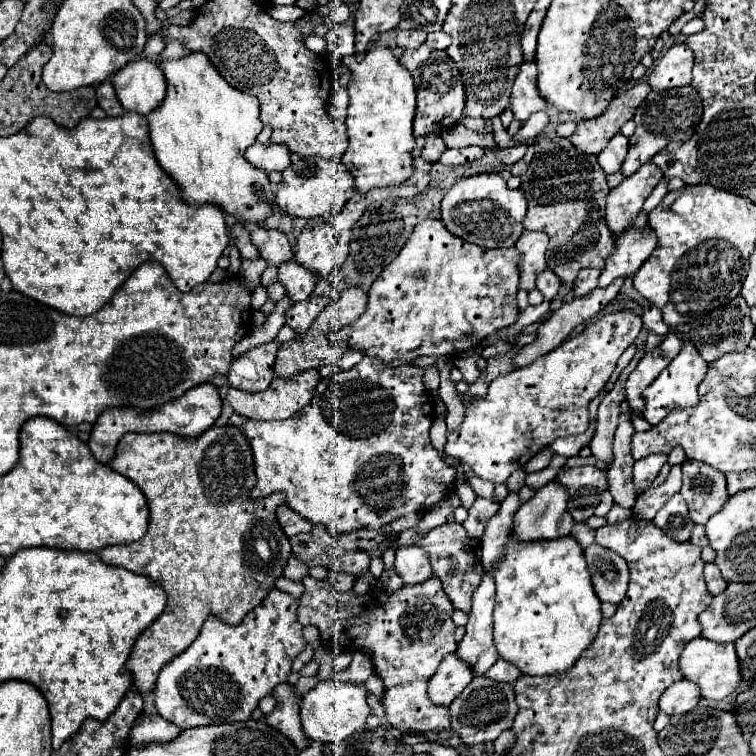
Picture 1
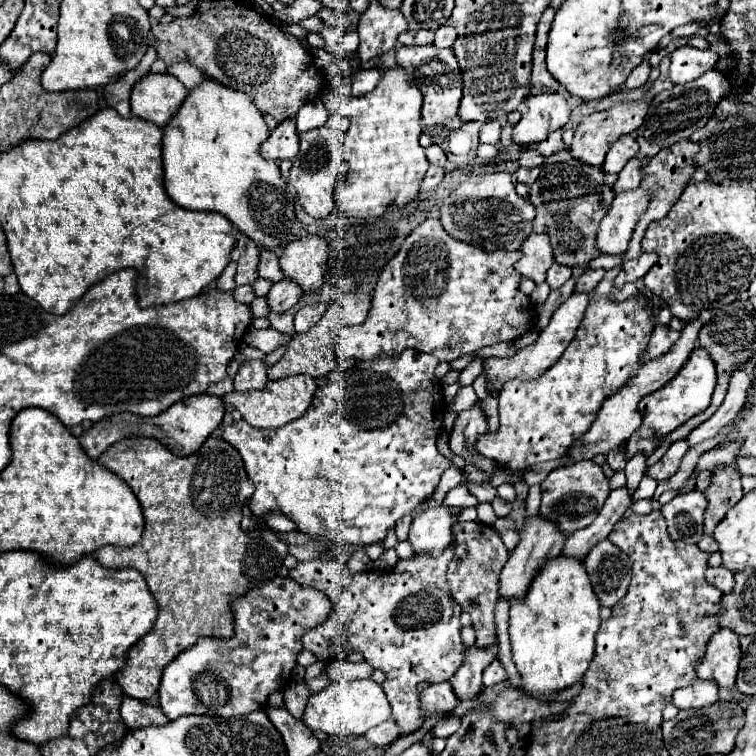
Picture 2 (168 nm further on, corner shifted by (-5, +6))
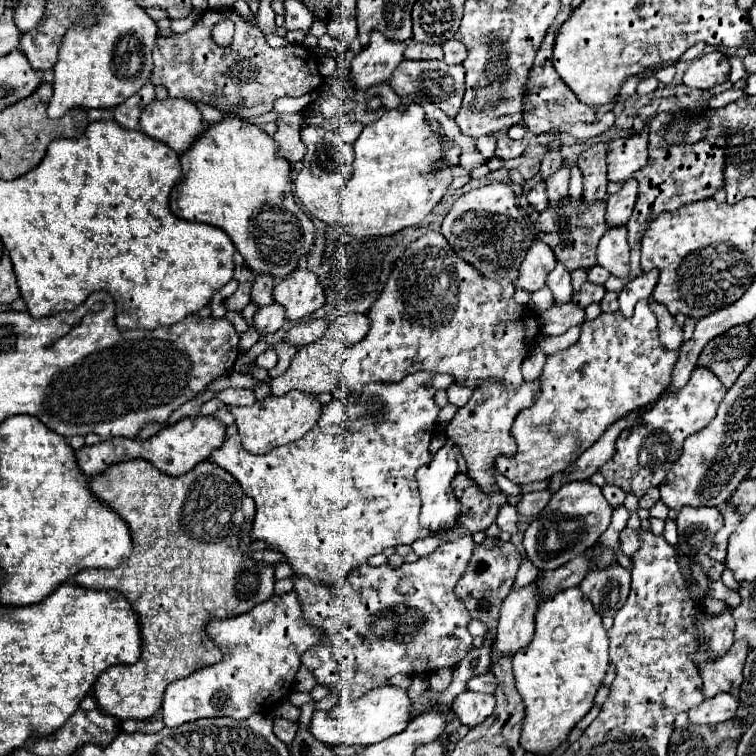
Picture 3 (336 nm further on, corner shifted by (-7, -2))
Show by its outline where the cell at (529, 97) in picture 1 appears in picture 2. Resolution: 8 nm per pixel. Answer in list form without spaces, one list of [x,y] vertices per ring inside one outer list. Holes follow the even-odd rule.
[[[563,92],[559,94],[537,94],[527,100],[529,110],[513,130],[513,140],[519,146],[531,146],[543,142],[553,130],[559,130],[569,120],[569,106]]]

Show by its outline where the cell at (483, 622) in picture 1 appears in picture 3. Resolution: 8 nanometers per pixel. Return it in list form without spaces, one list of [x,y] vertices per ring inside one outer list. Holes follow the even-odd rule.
[[[465,690],[463,694],[459,694],[453,702],[453,710],[461,720],[461,724],[465,726],[481,724],[487,716],[493,714],[493,708],[495,708],[495,696],[479,694],[471,690]]]

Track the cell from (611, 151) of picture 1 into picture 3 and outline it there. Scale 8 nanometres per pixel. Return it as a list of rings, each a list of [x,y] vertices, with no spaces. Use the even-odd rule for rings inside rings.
[[[649,118],[640,134],[609,142],[609,180],[625,182],[648,162]]]

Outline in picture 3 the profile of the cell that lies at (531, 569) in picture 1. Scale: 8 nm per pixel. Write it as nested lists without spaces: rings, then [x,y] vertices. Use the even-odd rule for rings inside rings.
[[[579,586],[565,588],[539,604],[539,610],[535,616],[535,634],[529,646],[513,654],[515,684],[517,684],[517,692],[525,702],[525,712],[527,712],[523,720],[523,734],[521,734],[523,750],[529,750],[533,754],[549,754],[561,742],[565,742],[571,728],[593,706],[593,696],[599,690],[603,676],[609,668],[607,648],[609,648],[609,638],[607,638],[607,630],[601,624],[601,616],[593,610],[593,604],[589,602],[589,598],[581,594]]]

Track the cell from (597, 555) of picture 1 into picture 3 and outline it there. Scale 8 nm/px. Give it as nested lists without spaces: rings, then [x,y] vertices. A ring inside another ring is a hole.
[[[611,562],[609,568],[597,566],[597,570],[589,570],[579,588],[601,616],[615,616],[629,596],[629,584],[631,572],[619,562]]]

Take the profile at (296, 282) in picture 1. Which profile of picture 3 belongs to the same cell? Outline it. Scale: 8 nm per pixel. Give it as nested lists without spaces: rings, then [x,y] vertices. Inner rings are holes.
[[[273,302],[265,308],[261,306],[255,314],[255,326],[261,332],[277,332],[283,324],[285,324],[285,310],[281,310],[281,306],[277,306],[277,302]]]

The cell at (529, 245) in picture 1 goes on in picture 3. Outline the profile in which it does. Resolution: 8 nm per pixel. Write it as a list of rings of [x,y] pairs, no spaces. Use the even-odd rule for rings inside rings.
[[[537,240],[529,248],[529,252],[525,254],[525,260],[519,266],[519,278],[517,278],[515,286],[535,292],[545,286],[545,280],[555,266],[557,266],[557,258],[555,258],[553,250],[549,250],[549,246],[545,246],[545,242]]]

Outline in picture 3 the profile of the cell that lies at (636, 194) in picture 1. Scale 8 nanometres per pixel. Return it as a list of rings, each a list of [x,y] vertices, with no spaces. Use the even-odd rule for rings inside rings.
[[[611,226],[597,246],[597,262],[613,276],[629,274],[629,244],[625,226]]]

